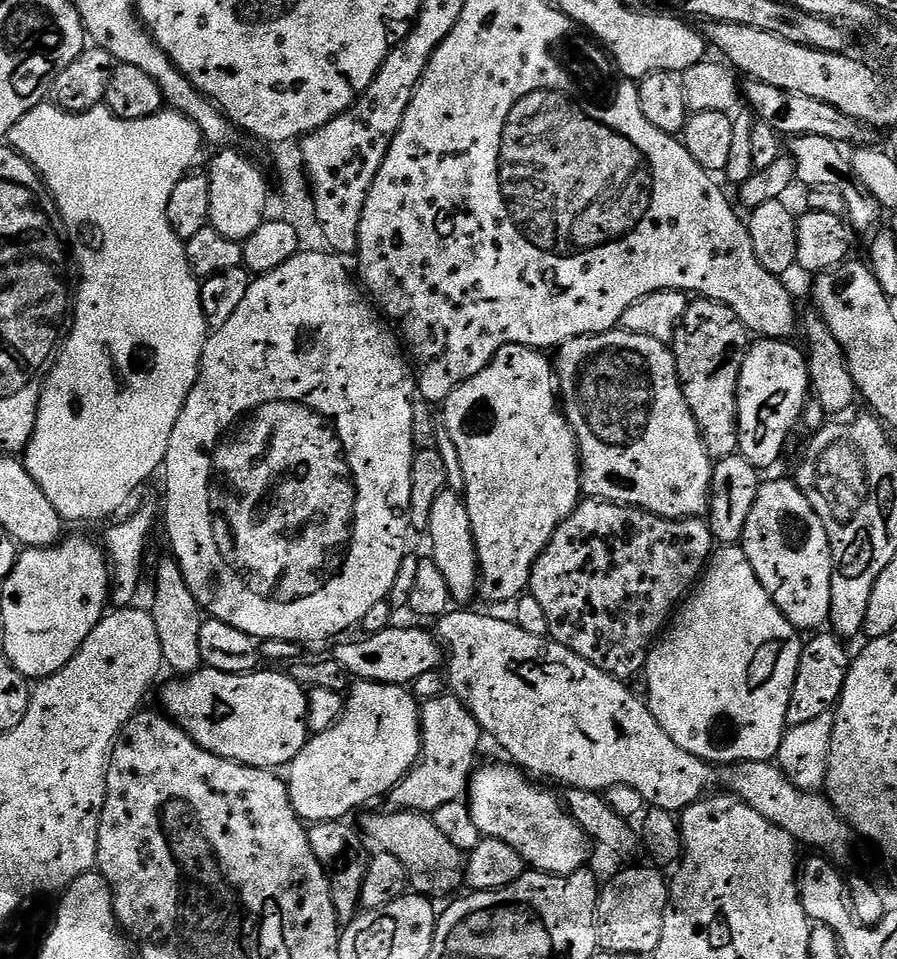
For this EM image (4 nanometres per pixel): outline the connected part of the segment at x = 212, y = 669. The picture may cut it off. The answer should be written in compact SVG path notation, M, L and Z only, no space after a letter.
M201 666L195 672L172 678L164 688L163 711L170 714L183 732L200 748L234 760L237 764L249 764L252 768L279 769L291 764L310 739L308 727L308 692L305 685L296 681L295 675L283 676L280 672L232 672L215 666Z

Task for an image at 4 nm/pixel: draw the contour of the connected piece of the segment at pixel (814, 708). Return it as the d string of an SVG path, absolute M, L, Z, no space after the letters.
M820 630L816 636L804 645L804 652L800 655L798 670L794 678L794 690L790 694L790 706L786 706L786 722L788 728L802 726L806 722L814 722L821 714L832 712L846 682L846 674L850 663L850 652L843 639L831 630Z

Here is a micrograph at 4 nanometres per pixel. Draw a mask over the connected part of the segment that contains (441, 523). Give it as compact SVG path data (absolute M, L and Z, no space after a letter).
M452 488L444 489L442 494L438 494L438 498L434 500L434 505L431 506L431 514L428 517L428 530L432 538L434 553L432 559L440 568L440 572L444 574L446 584L448 584L451 599L460 606L470 601L473 596L477 595L479 589L479 560L477 558L476 544L473 542L472 523L470 522L468 505L461 493L457 494Z

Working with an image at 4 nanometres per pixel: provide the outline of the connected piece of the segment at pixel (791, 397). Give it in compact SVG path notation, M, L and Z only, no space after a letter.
M757 339L749 347L742 362L742 374L738 378L738 430L740 431L739 455L745 456L757 470L765 470L784 452L784 443L795 424L801 423L804 406L810 399L808 383L808 361L805 353L787 340Z

